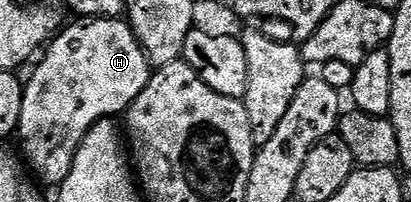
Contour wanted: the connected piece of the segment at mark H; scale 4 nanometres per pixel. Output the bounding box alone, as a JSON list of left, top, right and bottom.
[18,18,154,186]

